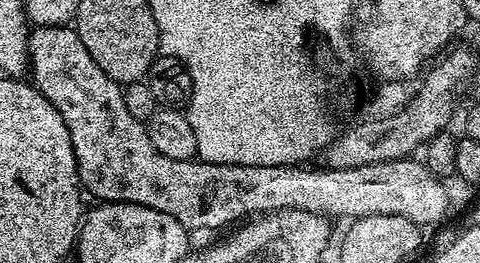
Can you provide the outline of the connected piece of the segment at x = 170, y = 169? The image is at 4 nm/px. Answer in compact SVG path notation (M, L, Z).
M71 25L35 27L28 36L28 60L31 81L39 90L41 98L50 100L50 104L58 108L64 128L70 132L81 187L87 193L89 190L101 203L129 202L157 209L158 212L174 217L189 232L220 230L223 226L231 227L249 216L271 214L277 210L305 210L311 214L321 214L329 220L355 220L371 214L402 216L421 228L442 221L448 214L448 190L444 187L447 185L434 172L430 172L423 161L412 156L349 170L307 170L309 167L304 164L227 166L199 160L183 162L170 160L170 156L162 156L162 152L158 152L158 148L150 144L147 125L135 119L126 108L121 83L110 80L110 76L106 76L106 72L102 72L102 68L94 64L94 56L86 52L86 44L82 44Z

